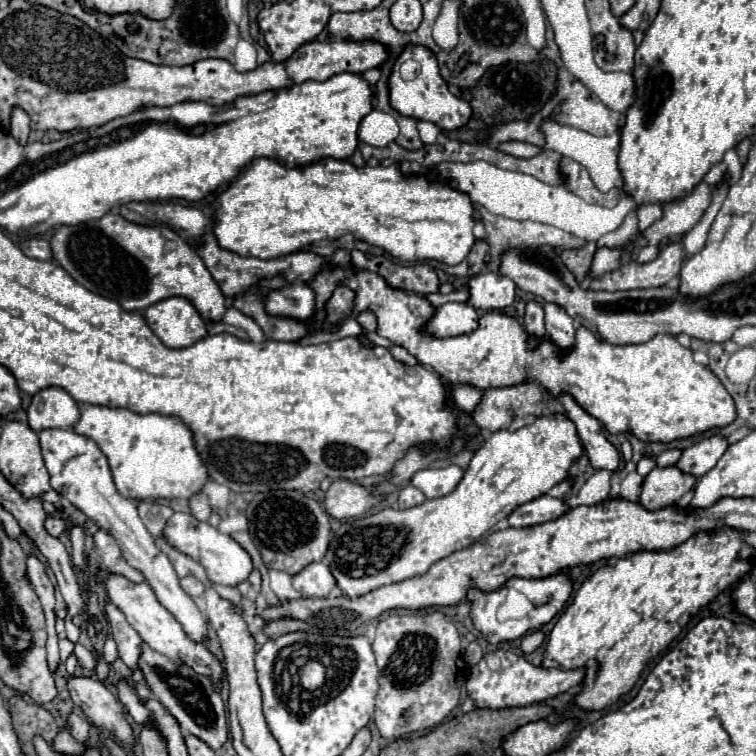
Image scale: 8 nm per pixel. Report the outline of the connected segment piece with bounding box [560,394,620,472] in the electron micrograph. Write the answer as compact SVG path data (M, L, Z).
M562 394L560 396L564 408L566 408L566 416L576 424L576 430L578 430L578 436L584 444L584 450L590 458L590 464L592 468L596 470L610 470L614 472L620 464L620 452L616 450L614 444L610 444L604 436L604 430L602 430L602 424L590 416L588 412L584 412L572 396L568 394Z

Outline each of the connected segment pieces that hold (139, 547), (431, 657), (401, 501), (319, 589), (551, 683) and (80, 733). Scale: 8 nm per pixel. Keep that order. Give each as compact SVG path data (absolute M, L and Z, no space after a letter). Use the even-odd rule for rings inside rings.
M42 430L38 438L40 438L46 470L50 474L50 486L60 496L70 500L78 510L82 510L98 528L110 532L116 538L126 562L144 574L158 602L182 624L190 640L208 642L210 640L208 620L204 618L196 602L180 588L180 578L176 576L172 562L168 560L168 556L164 556L164 552L156 548L152 534L146 530L146 526L140 520L136 504L124 498L116 490L108 468L108 460L96 446L96 442L76 434L74 430Z
M440 612L430 614L392 614L378 622L374 638L376 664L380 668L380 690L376 694L374 720L384 738L400 738L408 732L426 730L440 724L456 706L460 698L462 680L468 676L468 666L462 660L462 644L456 626Z
M406 486L400 490L400 496L398 496L398 506L404 510L404 508L414 508L416 504L422 504L426 500L426 496L414 488L414 486Z
M312 562L304 566L296 576L292 576L292 584L296 590L310 598L322 598L328 596L328 592L336 586L336 580L326 564Z
M494 650L482 656L482 660L470 670L466 692L474 700L476 708L490 708L490 710L516 708L516 706L538 704L556 698L558 694L564 694L574 686L582 686L584 676L586 676L586 668L576 668L576 670L544 668L544 666L534 666L524 656L518 656L514 652Z
M72 712L72 714L68 716L68 728L70 728L70 734L72 734L78 742L86 742L86 740L88 740L90 722L88 722L80 712Z

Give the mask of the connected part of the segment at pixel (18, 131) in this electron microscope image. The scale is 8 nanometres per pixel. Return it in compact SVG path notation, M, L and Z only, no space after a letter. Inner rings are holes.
M14 108L12 110L12 120L10 120L12 128L10 128L10 134L14 136L14 140L18 144L28 144L28 134L30 134L30 118L24 110L20 108Z

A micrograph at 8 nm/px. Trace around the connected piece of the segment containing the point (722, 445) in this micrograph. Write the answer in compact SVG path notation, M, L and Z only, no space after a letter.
M714 434L710 438L704 438L682 452L682 458L678 460L678 468L688 474L694 472L694 476L700 478L716 466L716 462L722 458L722 454L728 450L728 446L730 446L730 442L724 436Z

